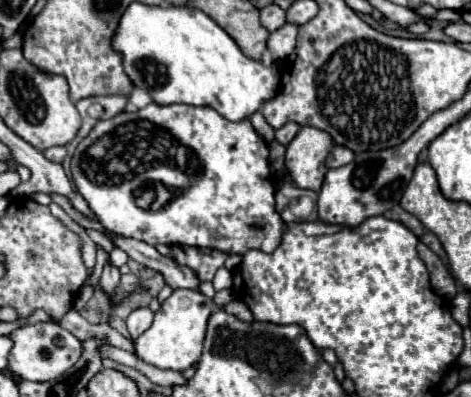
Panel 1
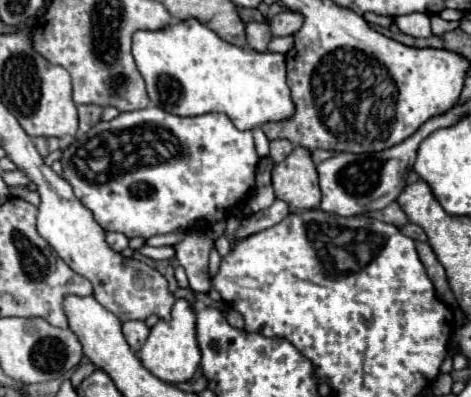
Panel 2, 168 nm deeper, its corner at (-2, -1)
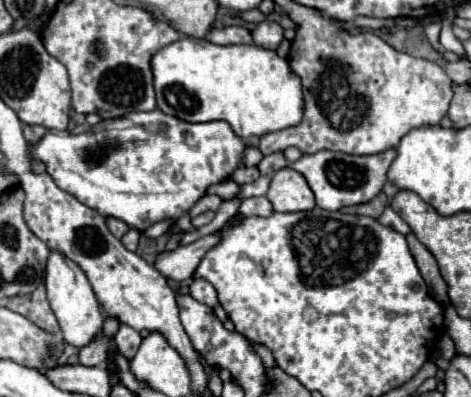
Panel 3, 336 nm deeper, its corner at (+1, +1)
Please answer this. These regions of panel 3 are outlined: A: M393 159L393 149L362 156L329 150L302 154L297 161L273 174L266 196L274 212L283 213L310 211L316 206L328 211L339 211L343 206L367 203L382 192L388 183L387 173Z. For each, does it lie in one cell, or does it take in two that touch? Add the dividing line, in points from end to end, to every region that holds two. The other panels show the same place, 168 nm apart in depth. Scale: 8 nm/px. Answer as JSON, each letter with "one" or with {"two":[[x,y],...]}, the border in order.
{"A":{"two":[[288,165],[304,178],[312,192],[316,205]]}}

